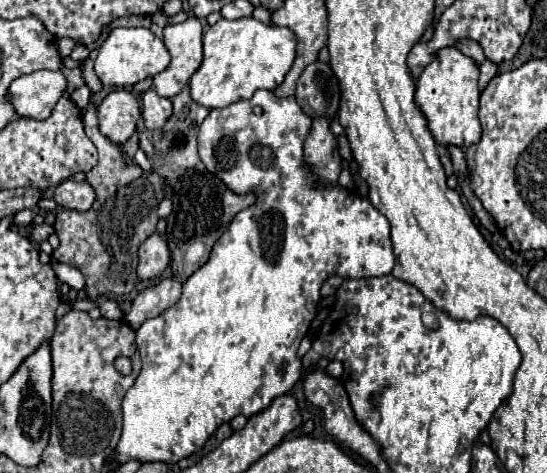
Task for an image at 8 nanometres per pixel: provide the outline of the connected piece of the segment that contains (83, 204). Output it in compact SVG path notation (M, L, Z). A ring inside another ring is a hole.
M65 180L55 188L55 200L69 210L89 210L95 204L95 190L87 182Z

